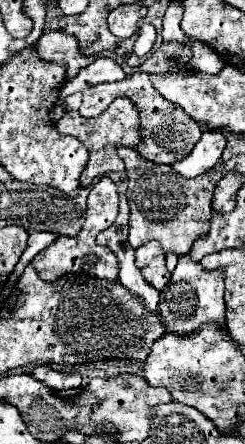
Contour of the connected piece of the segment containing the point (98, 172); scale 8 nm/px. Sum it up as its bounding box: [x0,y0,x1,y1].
[56,98,142,186]

